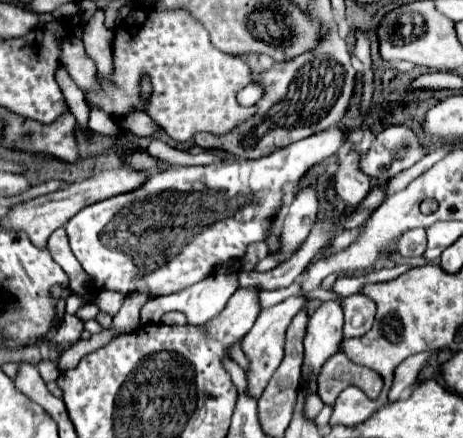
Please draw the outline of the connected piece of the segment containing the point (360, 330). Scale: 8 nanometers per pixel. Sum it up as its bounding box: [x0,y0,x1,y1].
[319,291,375,337]

